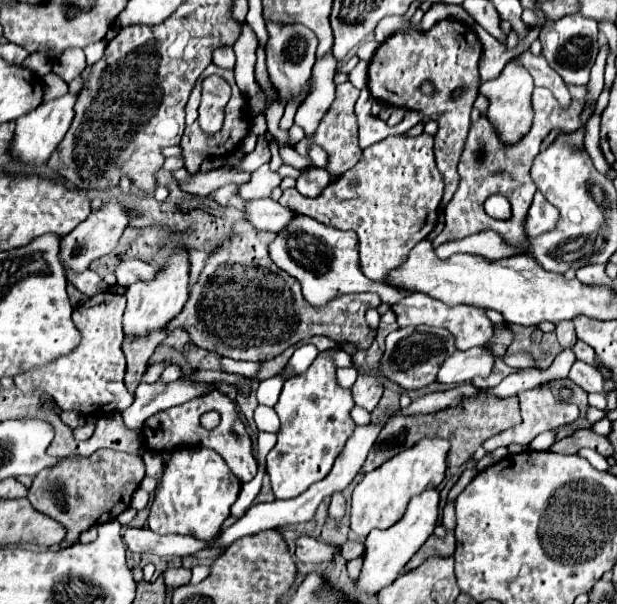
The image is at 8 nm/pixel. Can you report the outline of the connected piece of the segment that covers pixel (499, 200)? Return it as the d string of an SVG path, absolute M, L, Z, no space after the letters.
M501 194L490 196L484 203L484 209L491 217L499 220L507 220L512 215L508 199Z

